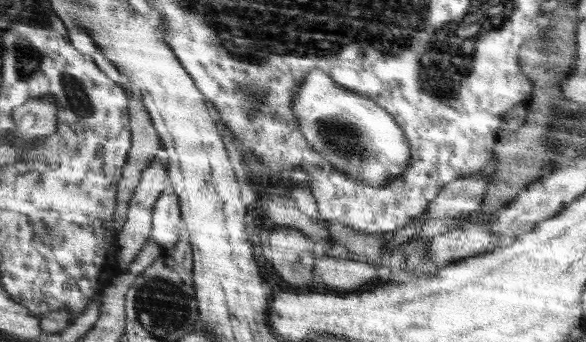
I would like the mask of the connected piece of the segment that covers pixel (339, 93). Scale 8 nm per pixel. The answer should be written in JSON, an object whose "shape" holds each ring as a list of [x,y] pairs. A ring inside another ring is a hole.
{"shape":[[[315,69],[308,73],[293,97],[293,114],[297,118],[305,140],[312,145],[320,157],[327,159],[335,169],[370,187],[385,187],[397,175],[403,175],[409,167],[411,151],[403,129],[393,115],[381,105],[362,94],[340,87],[324,70]]]}

